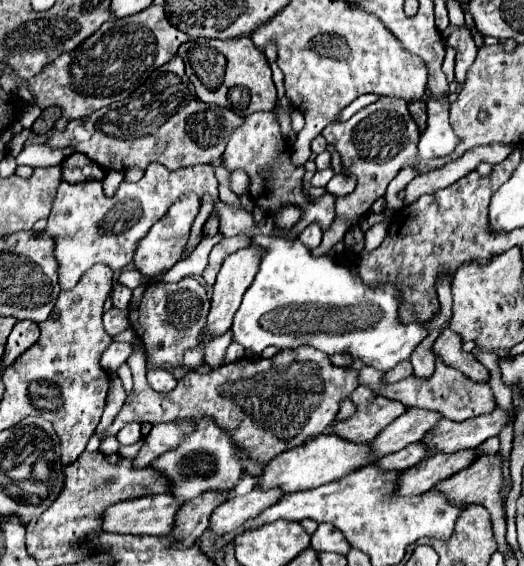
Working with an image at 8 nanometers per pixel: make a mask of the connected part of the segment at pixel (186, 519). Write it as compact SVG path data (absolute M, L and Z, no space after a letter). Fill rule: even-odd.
M208 490L200 494L194 500L184 502L184 506L176 514L176 526L172 530L172 536L176 538L176 548L188 548L192 546L198 536L208 528L208 516L212 510L228 500L226 492L216 492Z

